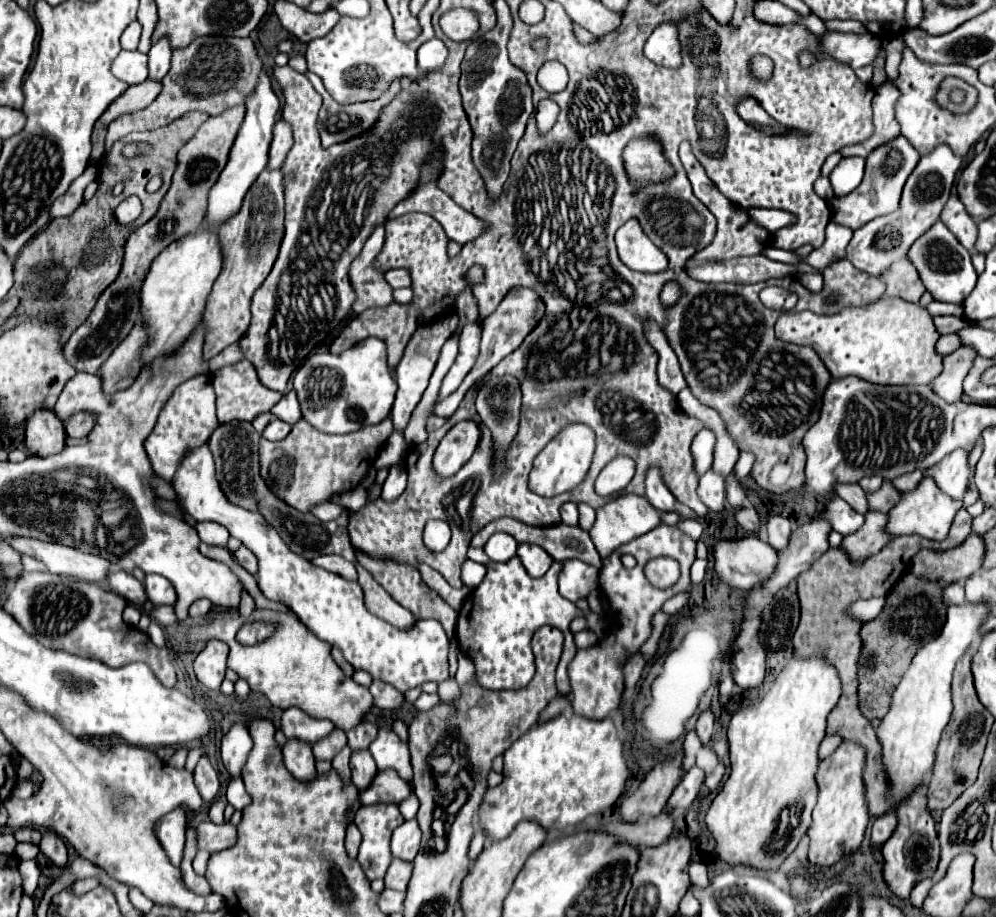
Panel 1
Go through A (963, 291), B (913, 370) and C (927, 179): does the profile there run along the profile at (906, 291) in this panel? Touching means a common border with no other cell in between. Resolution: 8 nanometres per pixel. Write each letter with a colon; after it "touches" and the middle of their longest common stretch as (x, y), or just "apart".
A: touches (917, 272)
B: touches (902, 298)
C: touches (890, 265)

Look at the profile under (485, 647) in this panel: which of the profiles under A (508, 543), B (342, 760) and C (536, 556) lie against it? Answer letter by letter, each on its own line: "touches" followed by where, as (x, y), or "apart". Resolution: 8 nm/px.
A: touches (503, 561)
B: apart
C: touches (527, 571)

